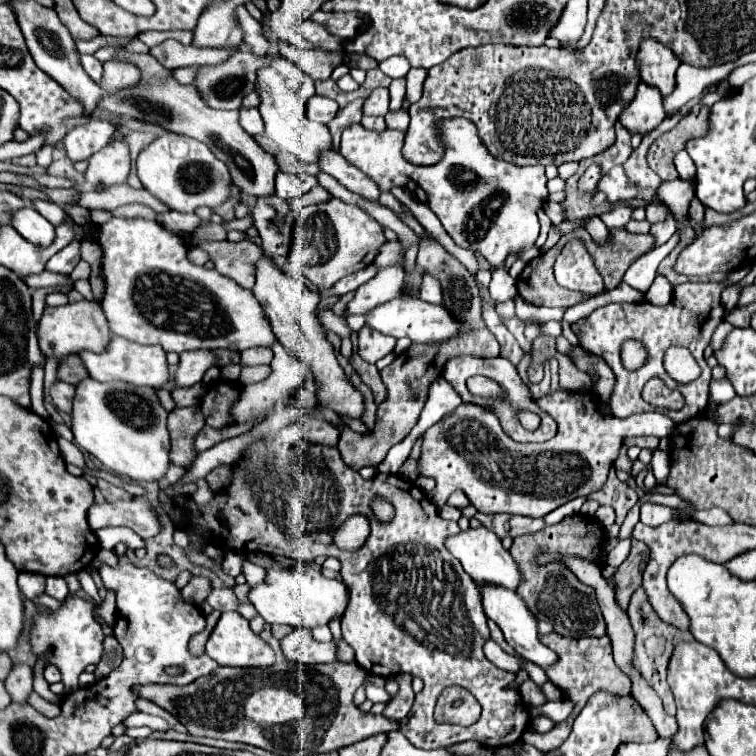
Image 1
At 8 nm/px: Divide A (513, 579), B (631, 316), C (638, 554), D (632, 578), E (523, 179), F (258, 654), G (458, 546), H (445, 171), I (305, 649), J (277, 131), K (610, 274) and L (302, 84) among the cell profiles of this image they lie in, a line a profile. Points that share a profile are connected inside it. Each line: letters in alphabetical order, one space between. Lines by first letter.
A G
B
C D
E H
F
I
J L
K

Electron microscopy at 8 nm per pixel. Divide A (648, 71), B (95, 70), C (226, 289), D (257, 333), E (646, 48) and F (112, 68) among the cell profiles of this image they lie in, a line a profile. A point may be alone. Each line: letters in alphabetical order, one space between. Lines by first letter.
A E
B
C D
F

